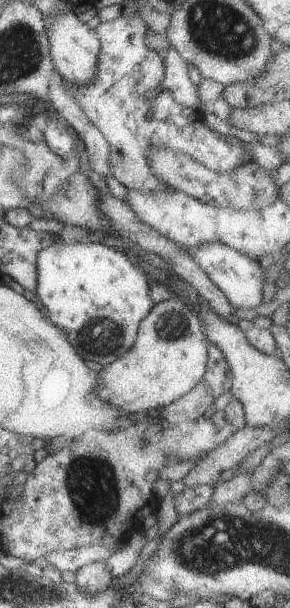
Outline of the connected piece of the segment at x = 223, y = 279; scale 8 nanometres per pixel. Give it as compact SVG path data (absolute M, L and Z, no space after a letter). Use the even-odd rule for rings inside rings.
M224 243L201 244L199 247L185 248L186 252L197 262L211 281L223 291L234 308L249 308L259 306L263 300L262 275L263 265L243 254L240 250L229 247Z

